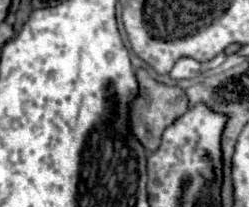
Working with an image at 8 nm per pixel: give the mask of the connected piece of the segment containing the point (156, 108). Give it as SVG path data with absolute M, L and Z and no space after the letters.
M145 69L137 71L137 81L139 81L139 97L135 99L133 111L131 111L131 131L143 143L145 149L155 151L159 147L165 127L169 127L177 117L181 117L189 109L187 95L181 87L169 87L169 85L157 83L153 77L149 77Z

